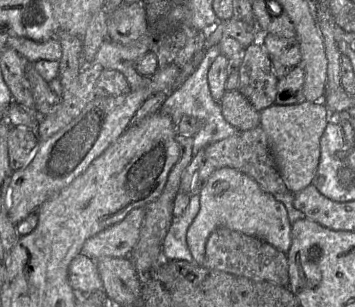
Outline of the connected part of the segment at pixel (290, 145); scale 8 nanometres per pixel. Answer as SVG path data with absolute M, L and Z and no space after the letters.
M323 102L295 105L274 104L260 111L262 126L276 166L289 192L297 194L313 184L320 160L320 141L328 124L329 111Z

